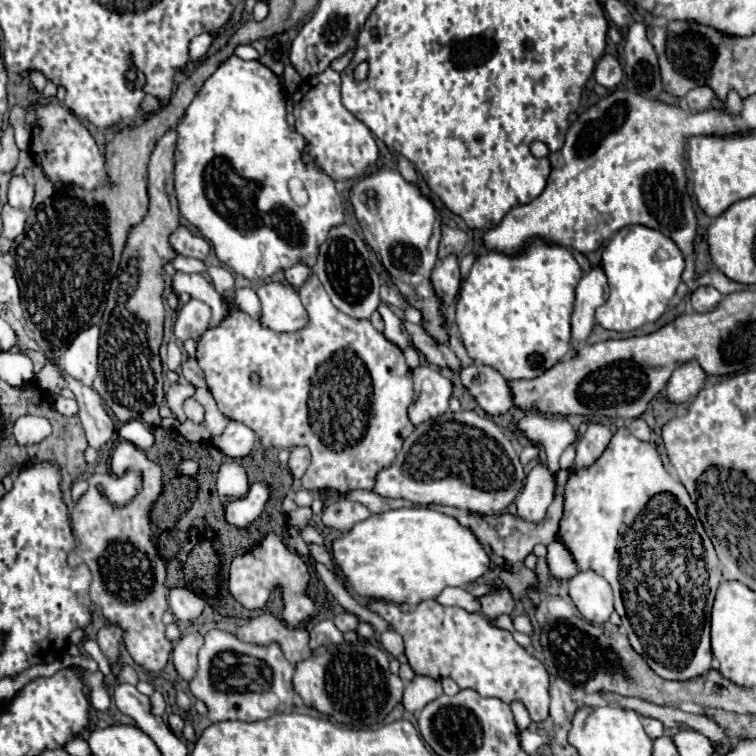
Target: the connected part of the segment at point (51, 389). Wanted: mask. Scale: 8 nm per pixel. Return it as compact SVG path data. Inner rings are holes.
M48 361L46 367L36 375L36 385L48 393L56 393L60 395L60 391L64 389L64 379L58 373L58 369Z

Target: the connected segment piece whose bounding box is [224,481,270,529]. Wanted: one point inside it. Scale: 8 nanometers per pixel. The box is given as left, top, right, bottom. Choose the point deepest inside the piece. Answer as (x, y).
(240, 513)

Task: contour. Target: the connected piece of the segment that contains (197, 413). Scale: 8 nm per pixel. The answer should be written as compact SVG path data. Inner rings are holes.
M192 397L184 401L184 413L194 423L202 423L204 421L204 409L202 409L202 405L198 401L194 401Z

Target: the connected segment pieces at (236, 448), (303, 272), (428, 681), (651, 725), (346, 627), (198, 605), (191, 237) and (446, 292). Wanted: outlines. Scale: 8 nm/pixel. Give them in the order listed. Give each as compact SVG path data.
M230 421L220 437L214 439L214 445L232 459L246 457L256 441L256 433L238 421Z
M298 263L298 265L284 271L286 283L290 283L294 289L298 289L308 279L308 275L310 275L310 269L306 265L302 265L302 263Z
M416 675L404 689L404 699L402 705L406 711L410 713L418 713L424 709L424 705L428 705L430 701L434 701L438 695L442 695L442 685L440 681L432 679L432 677L422 677Z
M642 717L642 725L644 725L644 731L648 733L648 737L650 737L652 741L664 735L664 727L662 727L662 723L660 723L660 721L656 721L656 719Z
M340 613L334 617L334 625L342 631L342 633L348 633L348 631L356 631L358 627L358 617L354 613Z
M174 587L168 593L168 605L178 621L192 621L204 609L204 599L188 587Z
M180 225L180 227L172 233L170 243L172 243L172 247L174 247L180 255L184 255L184 257L204 259L204 257L208 255L208 251L210 251L208 241L206 241L204 237L198 237L198 235L190 233L184 225Z
M448 255L444 261L440 261L432 271L432 285L436 295L442 301L442 307L448 307L460 289L460 269L458 259L454 255Z

